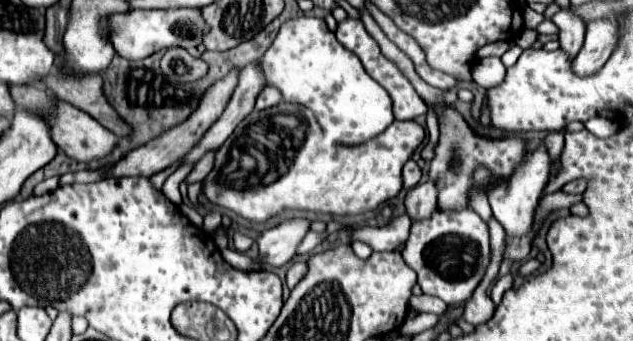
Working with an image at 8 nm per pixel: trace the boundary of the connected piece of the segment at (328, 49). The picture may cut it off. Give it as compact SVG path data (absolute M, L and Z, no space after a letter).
M303 16L281 26L275 42L259 60L265 82L277 88L283 102L293 102L313 110L325 134L343 146L359 146L379 136L393 124L393 102L361 66L361 60L345 50L327 28L323 18Z

